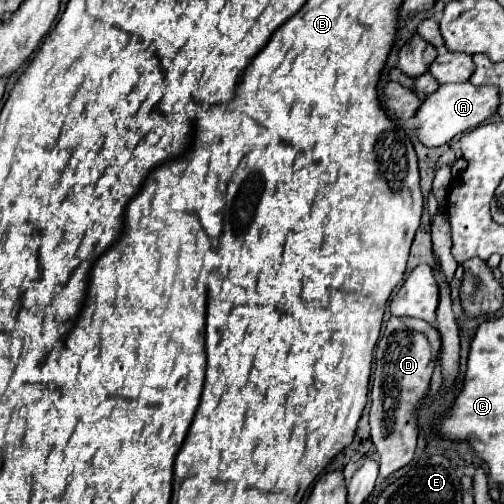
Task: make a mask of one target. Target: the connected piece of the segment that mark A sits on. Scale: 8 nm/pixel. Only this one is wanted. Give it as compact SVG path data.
M451 83L441 85L435 93L427 95L417 111L419 131L417 137L425 147L441 147L449 143L455 135L475 129L479 123L483 123L497 107L499 107L501 95L497 87L473 87L471 83Z

